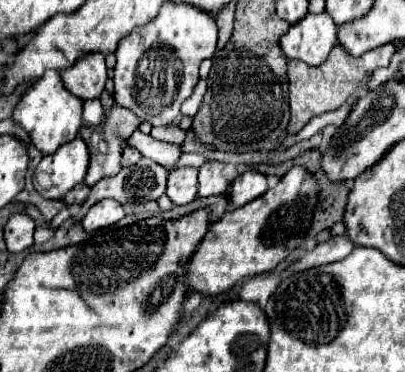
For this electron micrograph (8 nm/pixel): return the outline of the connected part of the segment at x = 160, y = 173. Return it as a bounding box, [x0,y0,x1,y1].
[73,158,169,220]

